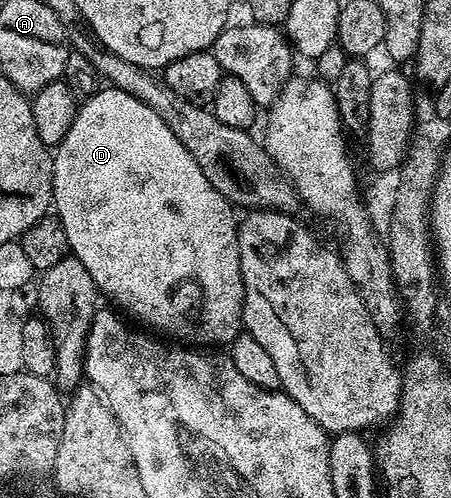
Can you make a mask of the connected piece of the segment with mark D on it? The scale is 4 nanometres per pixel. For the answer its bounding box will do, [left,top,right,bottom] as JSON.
[52,87,245,347]

